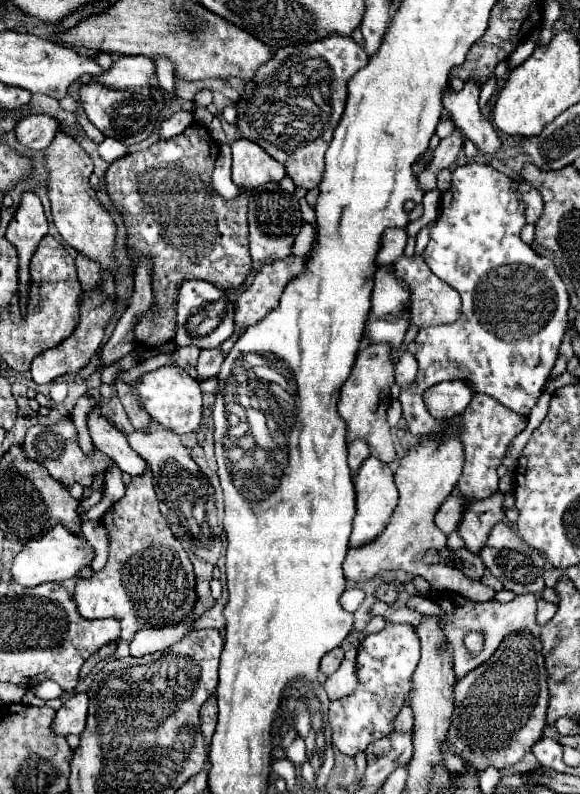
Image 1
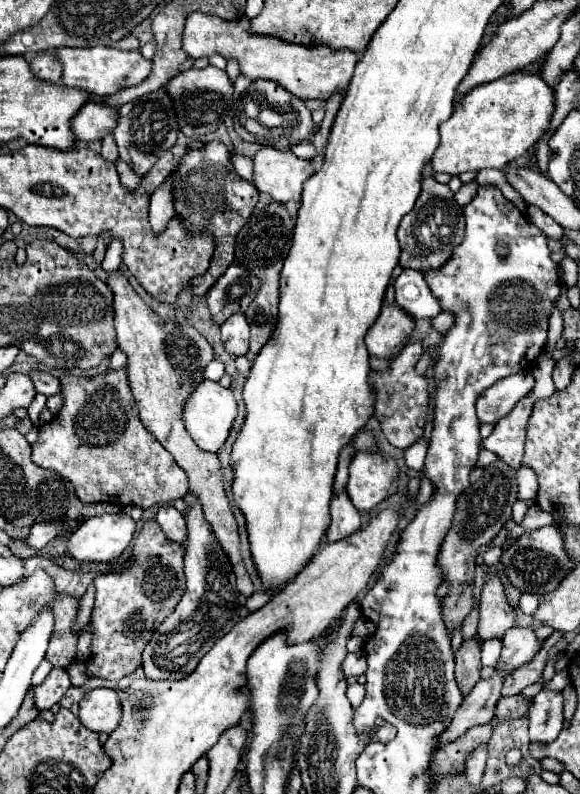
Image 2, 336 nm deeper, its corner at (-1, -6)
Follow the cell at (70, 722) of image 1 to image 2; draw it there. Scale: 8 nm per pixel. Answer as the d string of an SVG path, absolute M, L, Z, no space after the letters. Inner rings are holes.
M92 689L80 701L80 721L96 733L112 733L120 725L122 703L114 689Z

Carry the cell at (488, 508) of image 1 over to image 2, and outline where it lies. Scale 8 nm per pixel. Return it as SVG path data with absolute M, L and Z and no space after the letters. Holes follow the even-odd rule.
M486 577L480 597L478 637L482 641L488 641L492 637L502 639L512 627L518 627L516 615L508 605L506 595L502 593L502 585L498 585L498 577Z

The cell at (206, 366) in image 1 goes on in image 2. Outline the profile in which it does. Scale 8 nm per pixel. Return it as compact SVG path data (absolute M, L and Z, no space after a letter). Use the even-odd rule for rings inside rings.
M234 313L222 325L222 341L232 355L248 355L248 321L244 313Z

